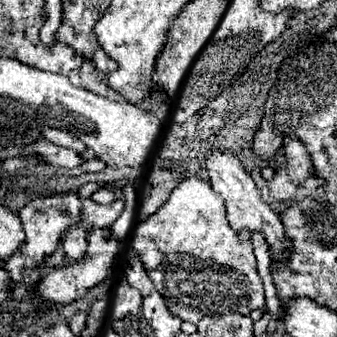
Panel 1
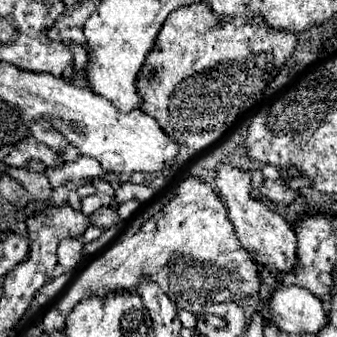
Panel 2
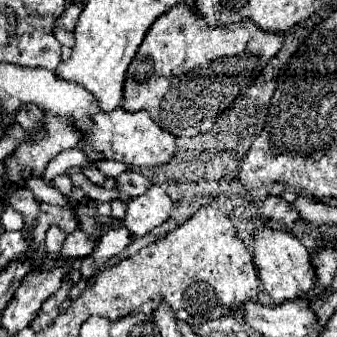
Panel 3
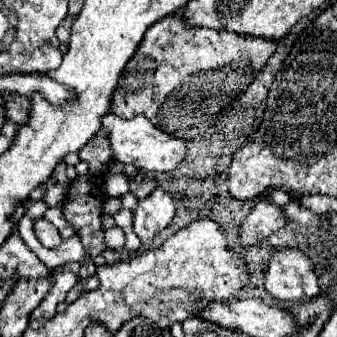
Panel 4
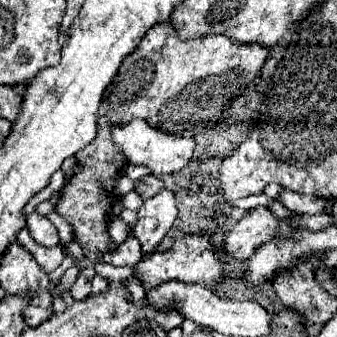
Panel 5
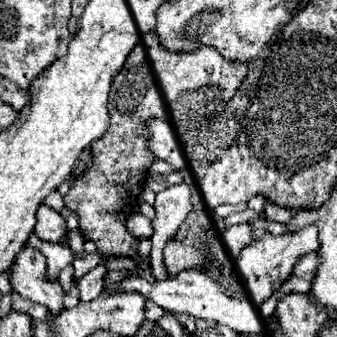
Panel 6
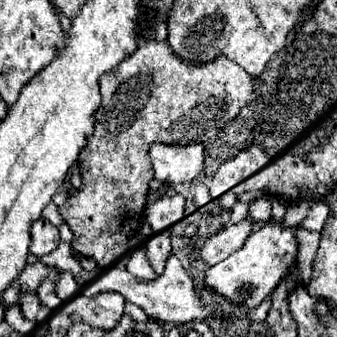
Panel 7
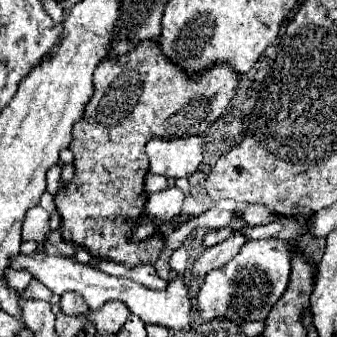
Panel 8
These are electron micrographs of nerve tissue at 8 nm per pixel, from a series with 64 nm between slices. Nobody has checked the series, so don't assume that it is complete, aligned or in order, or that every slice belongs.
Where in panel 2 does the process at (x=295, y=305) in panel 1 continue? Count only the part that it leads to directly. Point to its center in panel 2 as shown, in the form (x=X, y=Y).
(x=294, y=310)

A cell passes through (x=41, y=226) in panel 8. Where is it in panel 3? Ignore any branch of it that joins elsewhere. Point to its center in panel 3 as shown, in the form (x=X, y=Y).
(x=56, y=238)

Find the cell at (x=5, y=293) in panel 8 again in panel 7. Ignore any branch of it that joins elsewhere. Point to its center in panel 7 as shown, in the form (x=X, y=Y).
(x=19, y=322)

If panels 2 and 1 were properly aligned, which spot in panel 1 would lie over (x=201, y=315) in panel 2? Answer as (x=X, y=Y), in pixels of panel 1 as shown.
(x=200, y=323)

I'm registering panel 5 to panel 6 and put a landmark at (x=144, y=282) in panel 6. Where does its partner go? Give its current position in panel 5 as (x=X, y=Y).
(x=131, y=288)

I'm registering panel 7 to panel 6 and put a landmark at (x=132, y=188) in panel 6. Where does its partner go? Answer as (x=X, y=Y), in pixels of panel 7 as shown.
(x=126, y=206)

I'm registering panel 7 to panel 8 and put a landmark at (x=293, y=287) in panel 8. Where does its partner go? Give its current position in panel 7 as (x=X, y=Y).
(x=287, y=278)

